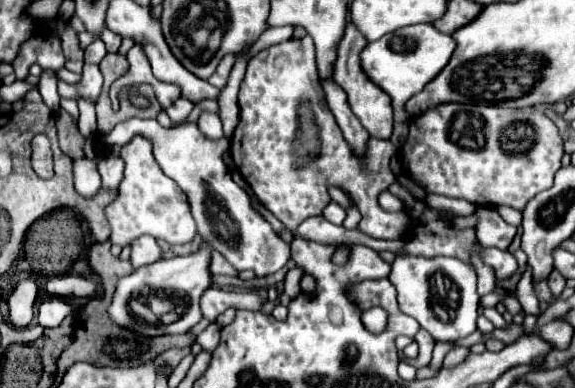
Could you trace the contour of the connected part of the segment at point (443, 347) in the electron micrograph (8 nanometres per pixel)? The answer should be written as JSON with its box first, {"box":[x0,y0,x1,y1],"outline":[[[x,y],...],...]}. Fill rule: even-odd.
{"box":[429,341,454,370],"outline":[[[438,341],[435,343],[432,360],[429,364],[431,369],[438,370],[442,367],[442,362],[445,355],[454,347],[452,342],[441,342]]]}

